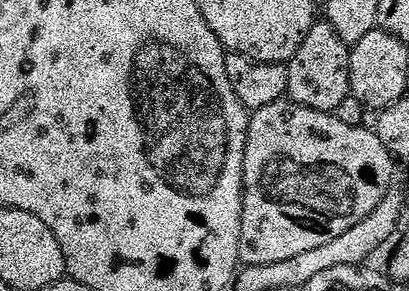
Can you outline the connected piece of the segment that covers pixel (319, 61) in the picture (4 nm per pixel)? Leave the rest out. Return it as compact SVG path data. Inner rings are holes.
M316 22L309 30L305 42L297 50L297 54L287 64L289 86L287 96L294 103L312 108L318 112L335 113L341 102L351 95L349 82L349 58L351 48L333 30L333 26L326 22Z

